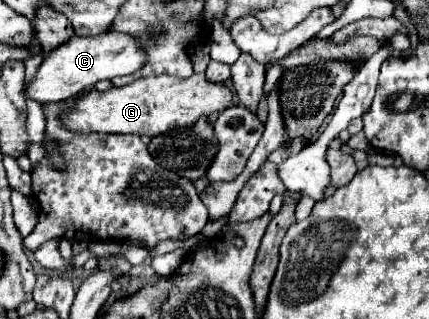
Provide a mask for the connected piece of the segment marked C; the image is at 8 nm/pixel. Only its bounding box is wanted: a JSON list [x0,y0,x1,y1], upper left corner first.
[27,31,147,103]

